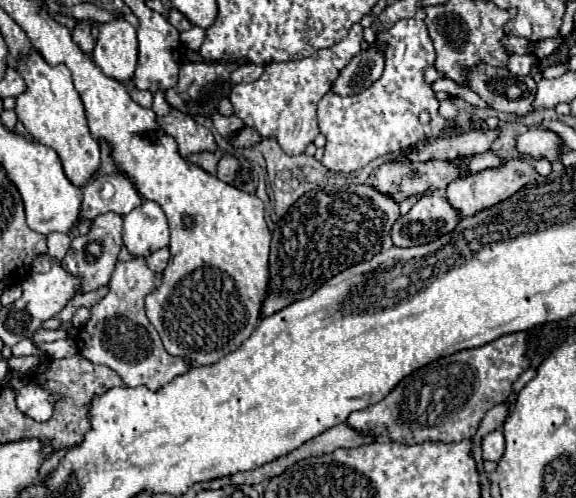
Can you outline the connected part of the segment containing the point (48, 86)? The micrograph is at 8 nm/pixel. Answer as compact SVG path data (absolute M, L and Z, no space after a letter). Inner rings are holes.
M32 50L24 62L18 62L16 70L22 74L28 86L28 90L16 98L16 114L20 122L36 142L56 150L66 178L74 186L84 188L84 184L96 178L96 172L100 170L100 146L88 132L84 106L72 84L70 70L66 66L48 66L36 50Z

